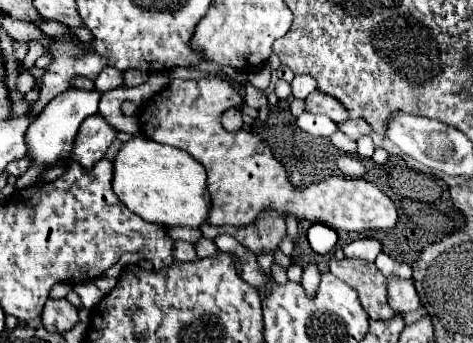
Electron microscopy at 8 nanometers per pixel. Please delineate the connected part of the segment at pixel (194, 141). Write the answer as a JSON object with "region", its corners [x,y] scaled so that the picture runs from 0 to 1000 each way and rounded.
{"region":[[[429,227],[429,233],[362,233],[362,245],[323,280],[307,309],[294,315],[294,367],[298,379],[336,420],[378,426],[383,437],[400,443],[416,472],[425,472],[438,496],[438,531],[446,560],[446,612],[442,612],[442,653],[459,659],[526,659],[543,641],[543,624],[577,612],[598,624],[603,636],[615,624],[628,641],[674,647],[691,653],[704,671],[729,676],[767,676],[789,665],[831,665],[839,647],[835,595],[789,536],[772,531],[767,519],[734,519],[734,513],[696,513],[691,525],[666,531],[649,548],[628,548],[611,531],[598,478],[577,455],[569,420],[545,391],[526,379],[505,376],[497,385],[476,379],[467,362],[467,338],[480,315],[507,312],[514,280],[476,233],[463,227]]]}

